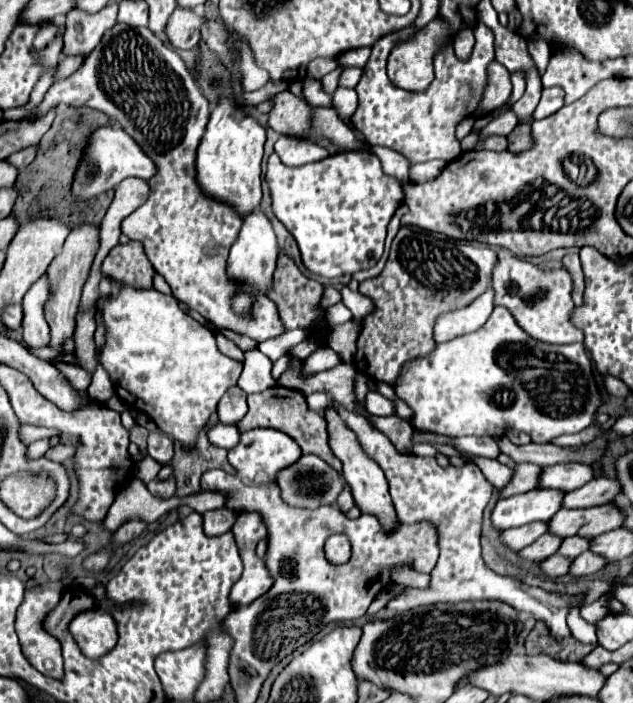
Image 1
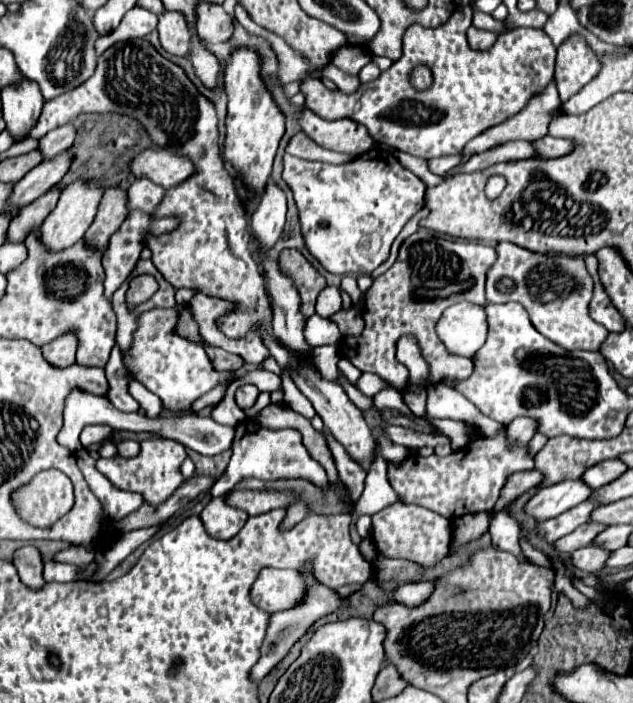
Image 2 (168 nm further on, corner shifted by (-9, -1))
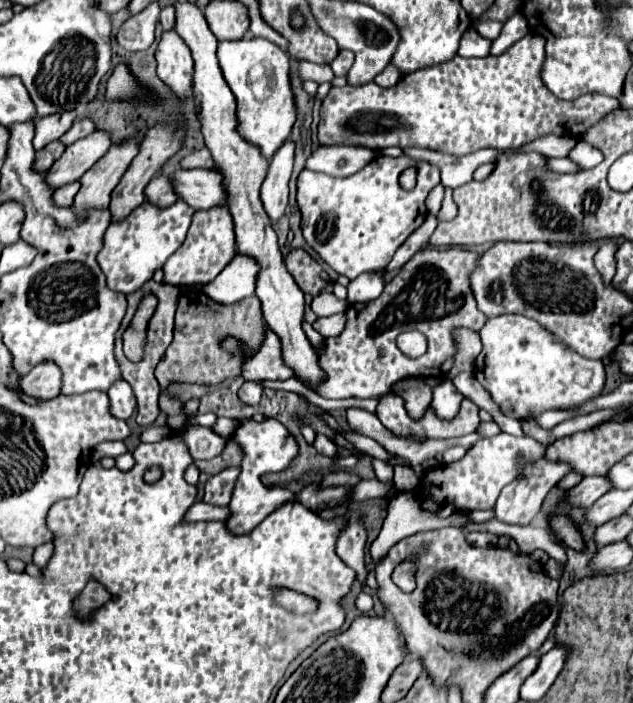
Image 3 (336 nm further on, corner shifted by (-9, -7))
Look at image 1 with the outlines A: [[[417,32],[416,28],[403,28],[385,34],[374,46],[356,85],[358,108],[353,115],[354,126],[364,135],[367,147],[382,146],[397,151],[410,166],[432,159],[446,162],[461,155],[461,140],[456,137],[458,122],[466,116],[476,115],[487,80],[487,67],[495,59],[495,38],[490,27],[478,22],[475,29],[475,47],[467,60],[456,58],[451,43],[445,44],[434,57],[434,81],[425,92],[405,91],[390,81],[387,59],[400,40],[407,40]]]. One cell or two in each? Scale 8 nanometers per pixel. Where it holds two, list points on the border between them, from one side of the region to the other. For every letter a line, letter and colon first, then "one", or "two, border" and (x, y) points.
A: one

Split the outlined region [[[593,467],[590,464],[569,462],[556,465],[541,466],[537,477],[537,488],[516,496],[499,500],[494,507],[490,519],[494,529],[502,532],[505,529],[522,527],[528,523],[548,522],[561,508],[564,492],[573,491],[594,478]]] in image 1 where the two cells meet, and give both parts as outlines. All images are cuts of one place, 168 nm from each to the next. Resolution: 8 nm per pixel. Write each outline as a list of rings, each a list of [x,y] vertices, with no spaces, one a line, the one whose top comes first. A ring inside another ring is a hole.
[[[569,462],[541,466],[537,477],[537,489],[573,491],[594,478],[590,464]]]
[[[535,488],[499,500],[491,513],[492,525],[502,532],[528,523],[548,522],[561,508],[563,496],[563,491]]]

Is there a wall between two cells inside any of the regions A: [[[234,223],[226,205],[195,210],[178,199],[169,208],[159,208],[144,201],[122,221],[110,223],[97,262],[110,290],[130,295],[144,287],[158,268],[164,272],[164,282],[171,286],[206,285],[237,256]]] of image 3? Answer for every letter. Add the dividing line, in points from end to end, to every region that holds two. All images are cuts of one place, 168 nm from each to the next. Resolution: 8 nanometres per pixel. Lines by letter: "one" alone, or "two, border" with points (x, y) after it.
A: two, border (196, 211), (192, 214), (187, 233), (180, 246), (164, 262), (162, 267)

